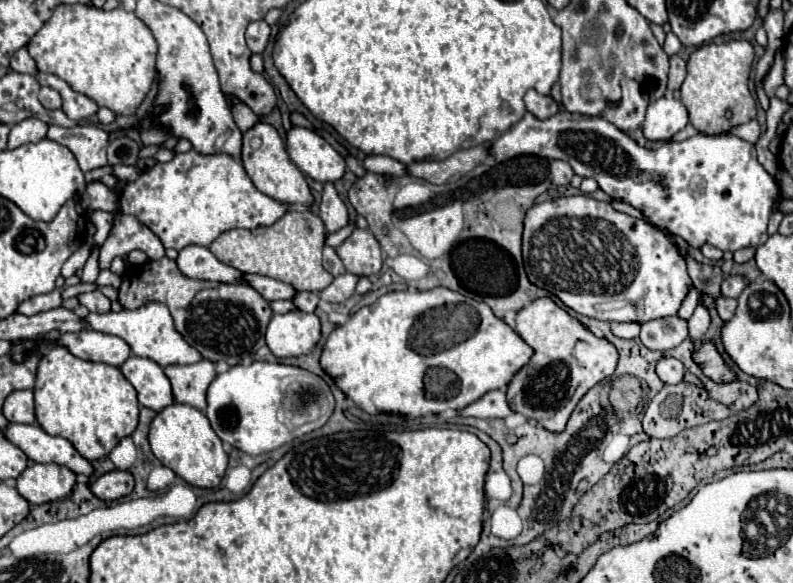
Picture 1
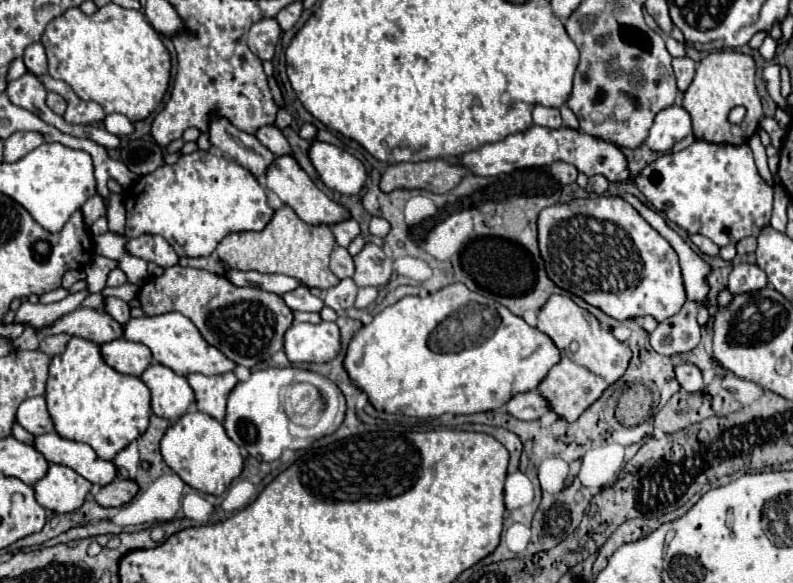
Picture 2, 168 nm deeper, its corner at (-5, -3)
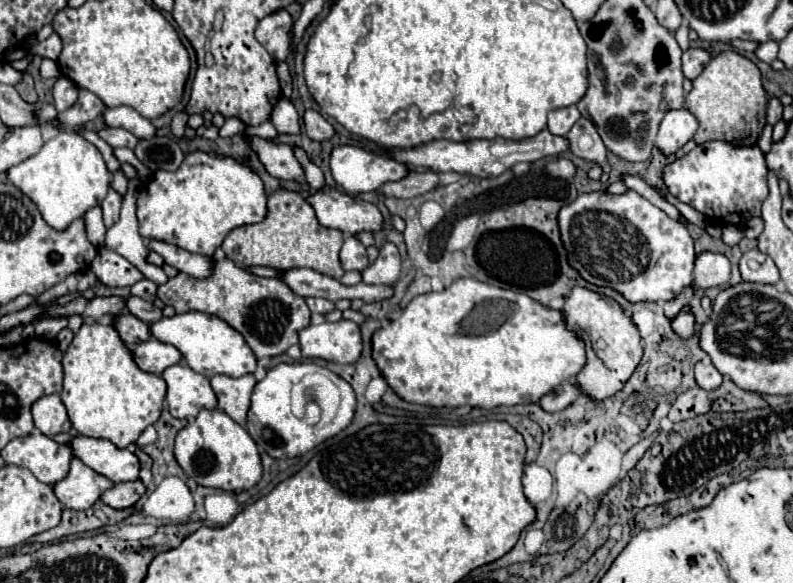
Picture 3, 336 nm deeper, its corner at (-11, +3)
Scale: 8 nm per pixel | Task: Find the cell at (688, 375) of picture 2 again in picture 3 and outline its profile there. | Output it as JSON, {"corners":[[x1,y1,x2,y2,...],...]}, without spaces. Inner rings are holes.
{"corners":[[699,361,699,363,695,365,695,383,697,383,701,389,707,389,707,391,717,389,717,387,721,385,721,381,723,381,721,373,719,373,711,363]]}

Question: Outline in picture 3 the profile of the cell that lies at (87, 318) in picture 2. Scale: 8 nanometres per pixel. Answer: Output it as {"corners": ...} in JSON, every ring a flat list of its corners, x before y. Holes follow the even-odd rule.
{"corners":[[119,313,117,317,113,317,113,327,115,327,115,331,119,333,119,337,121,337,121,341,127,345,127,347,131,347,131,345,135,345,135,343,141,343,141,341,145,341,145,339,149,339,151,335,147,333,147,323,143,323,143,321,139,321,135,315,131,315,131,313]]}

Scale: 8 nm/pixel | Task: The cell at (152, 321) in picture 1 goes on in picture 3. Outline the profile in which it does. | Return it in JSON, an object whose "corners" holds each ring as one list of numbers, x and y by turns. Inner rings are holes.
{"corners":[[187,311,181,315,161,317,159,321,153,321,149,325,149,331,151,331,151,337,173,345,183,355,183,363,187,363,193,371,205,377,213,377,219,373,229,377,241,377,255,371,257,361,253,351,249,349,245,339,219,317,199,313,199,311]]}

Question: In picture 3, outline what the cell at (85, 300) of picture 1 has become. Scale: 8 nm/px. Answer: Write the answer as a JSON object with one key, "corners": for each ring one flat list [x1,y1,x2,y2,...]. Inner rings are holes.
{"corners":[[129,297,125,301,125,307,131,315,135,315,137,319,141,319,143,323,153,323,157,319,161,319,161,309,157,309,153,303,141,299,141,297]]}

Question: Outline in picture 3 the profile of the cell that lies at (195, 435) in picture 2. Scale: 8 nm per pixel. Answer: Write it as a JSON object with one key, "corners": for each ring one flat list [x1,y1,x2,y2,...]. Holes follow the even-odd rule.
{"corners":[[201,409,195,421,177,433,173,453,185,475,203,487,243,491,251,489,263,473,255,441,239,423,219,409]]}

